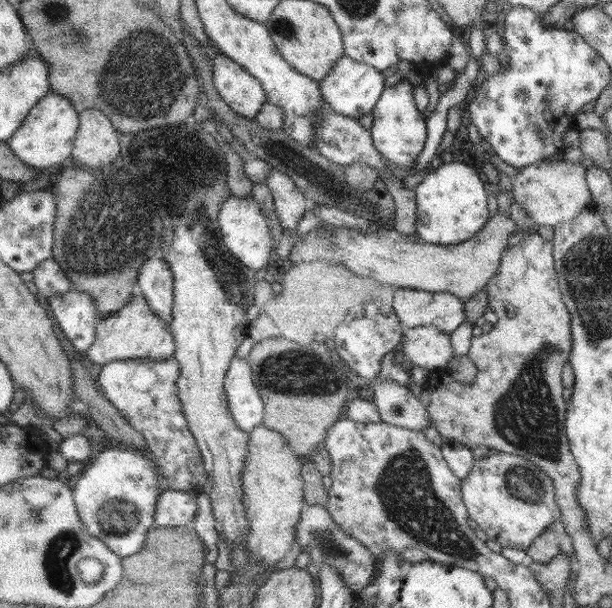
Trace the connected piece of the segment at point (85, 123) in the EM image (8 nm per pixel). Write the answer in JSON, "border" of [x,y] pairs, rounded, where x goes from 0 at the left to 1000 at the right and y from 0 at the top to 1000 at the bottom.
{"border":[[[160,179],[137,181],[129,188],[129,197],[129,219],[118,255],[126,270],[144,278],[147,275],[173,275],[180,268],[193,270],[190,258],[196,255],[199,219],[190,212],[176,189]]]}

